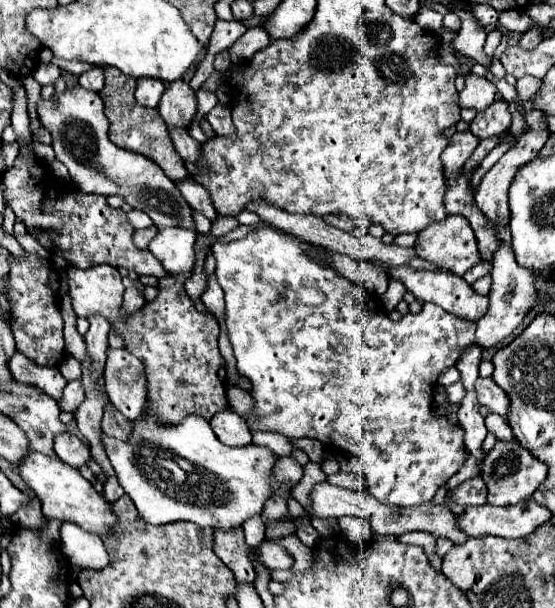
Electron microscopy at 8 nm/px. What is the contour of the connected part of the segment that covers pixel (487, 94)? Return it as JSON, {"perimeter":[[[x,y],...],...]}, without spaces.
{"perimeter":[[[468,74],[464,90],[458,92],[458,106],[472,110],[486,110],[496,98],[496,86],[482,76]]]}

